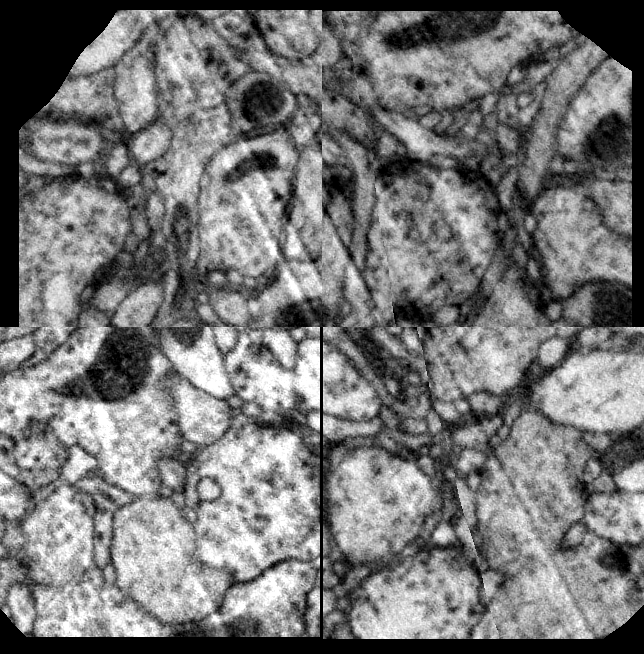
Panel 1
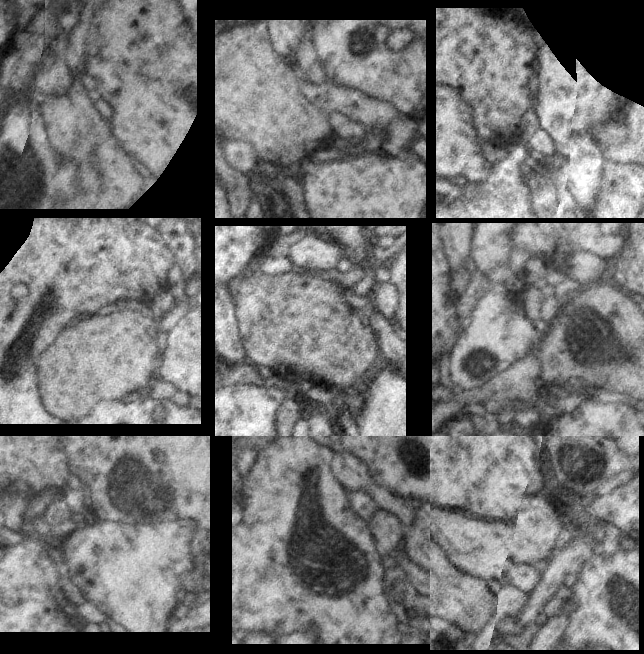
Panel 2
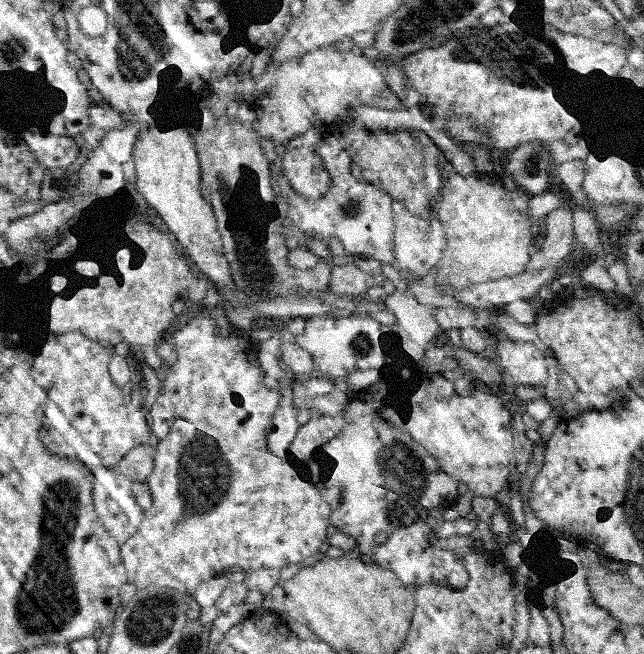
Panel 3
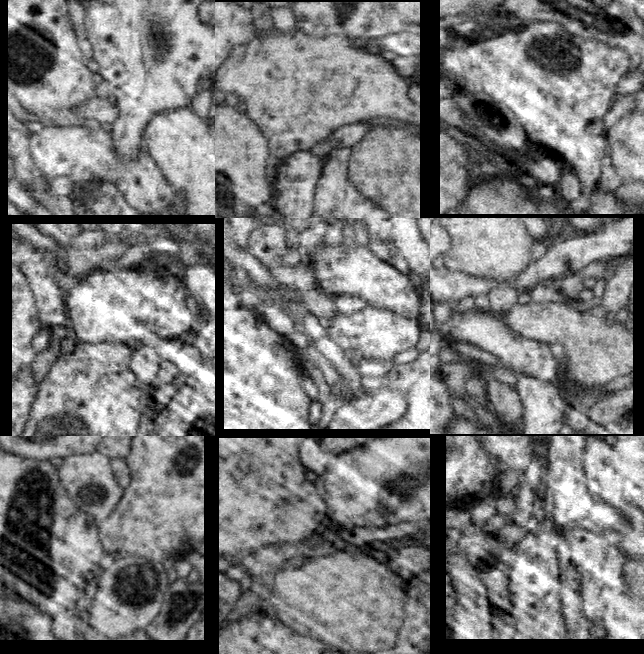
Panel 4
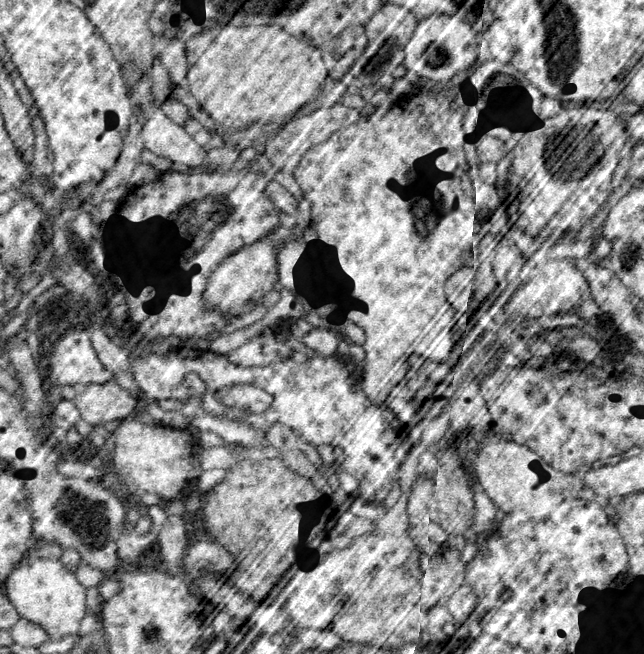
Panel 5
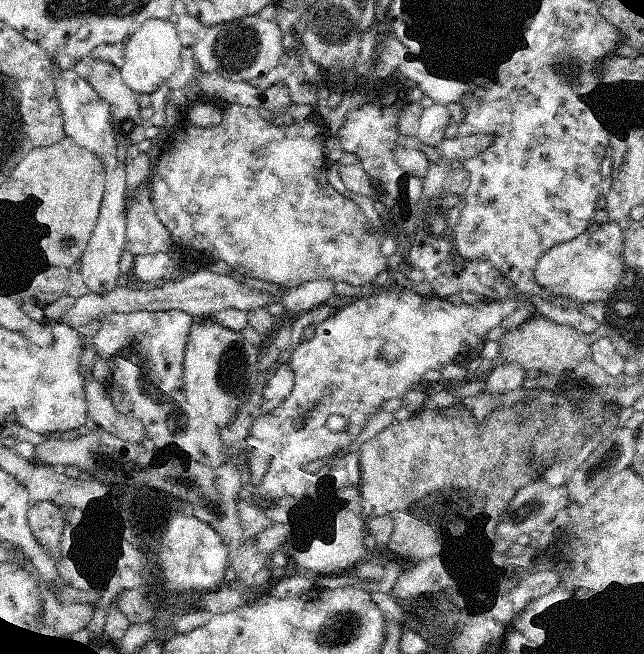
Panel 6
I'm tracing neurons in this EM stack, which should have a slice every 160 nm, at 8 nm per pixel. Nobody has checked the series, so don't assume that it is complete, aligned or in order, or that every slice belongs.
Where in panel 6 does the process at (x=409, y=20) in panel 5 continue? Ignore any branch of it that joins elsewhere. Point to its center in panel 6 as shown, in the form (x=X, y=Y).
(x=104, y=79)

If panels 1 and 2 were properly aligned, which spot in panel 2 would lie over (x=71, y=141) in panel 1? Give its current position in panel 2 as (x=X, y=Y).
(x=566, y=94)

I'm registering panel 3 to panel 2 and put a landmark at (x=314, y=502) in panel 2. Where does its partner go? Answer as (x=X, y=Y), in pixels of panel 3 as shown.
(x=166, y=534)

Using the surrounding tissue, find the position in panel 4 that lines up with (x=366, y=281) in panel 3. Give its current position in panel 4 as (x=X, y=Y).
(x=388, y=277)

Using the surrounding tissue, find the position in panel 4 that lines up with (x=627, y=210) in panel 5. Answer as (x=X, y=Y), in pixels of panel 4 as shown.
(x=16, y=372)

